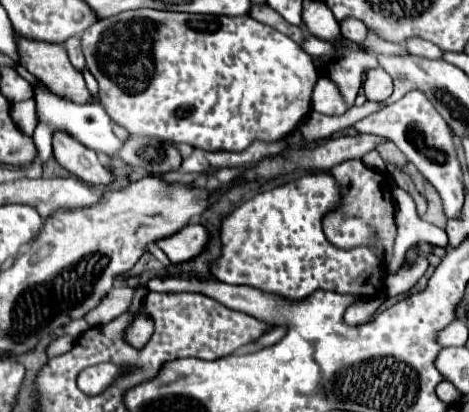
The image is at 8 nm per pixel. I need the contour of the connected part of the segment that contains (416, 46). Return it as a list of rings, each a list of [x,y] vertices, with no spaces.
[[[416,37],[406,39],[404,41],[404,47],[412,55],[420,55],[420,57],[428,57],[428,59],[440,59],[442,57],[442,51],[434,43],[428,43],[424,39],[416,39]]]

